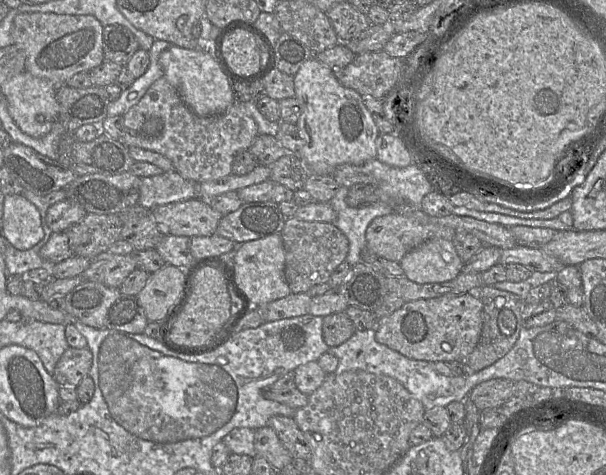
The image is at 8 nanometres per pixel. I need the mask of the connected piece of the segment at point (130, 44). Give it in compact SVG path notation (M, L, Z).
M113 24L103 29L104 60L126 67L130 58L140 49L136 37L124 26Z

